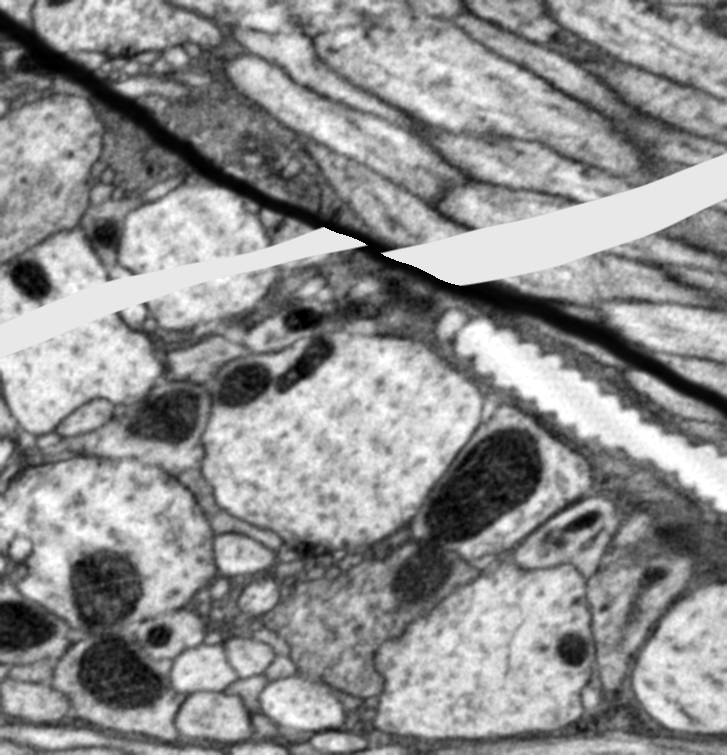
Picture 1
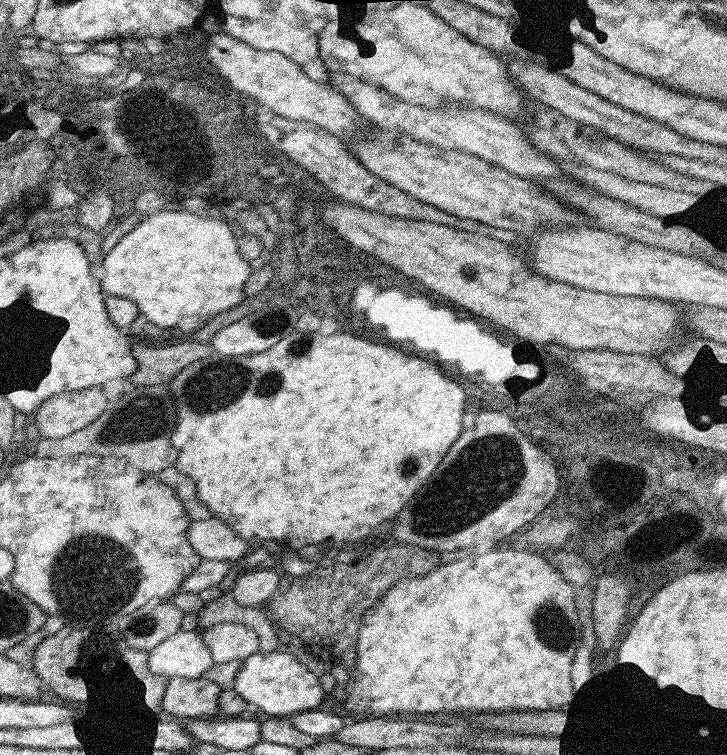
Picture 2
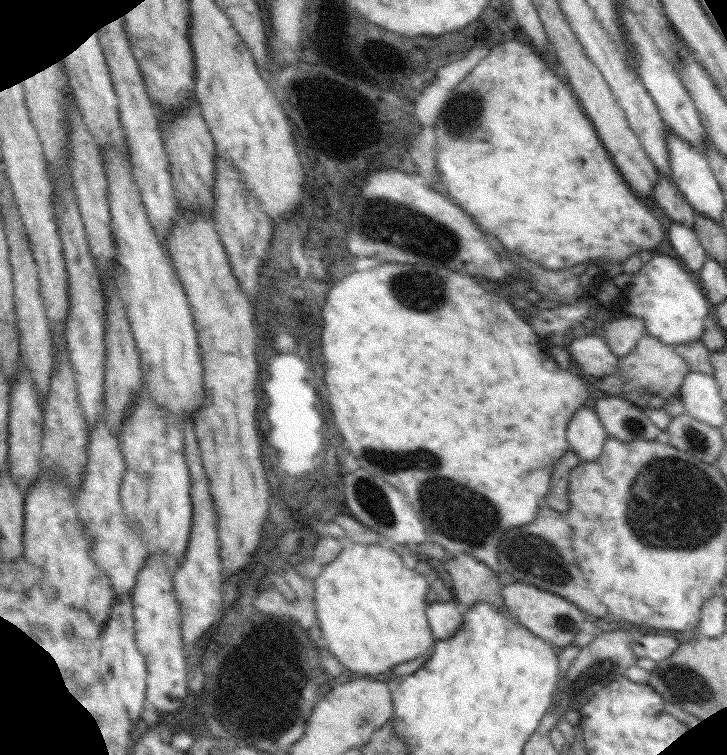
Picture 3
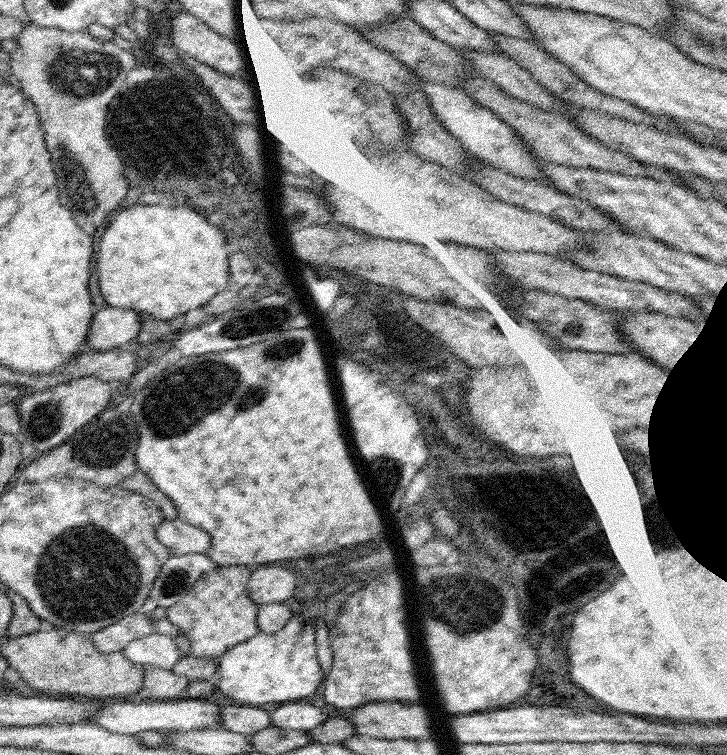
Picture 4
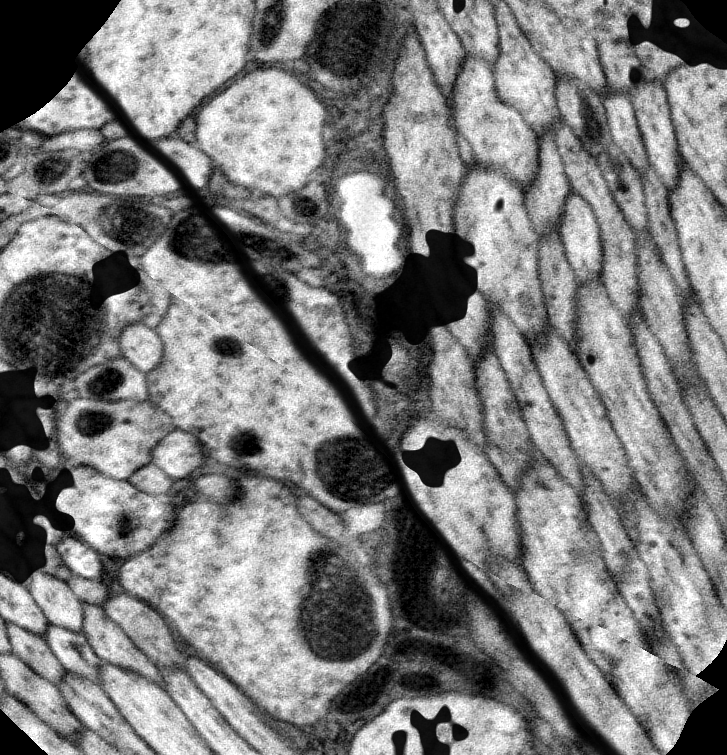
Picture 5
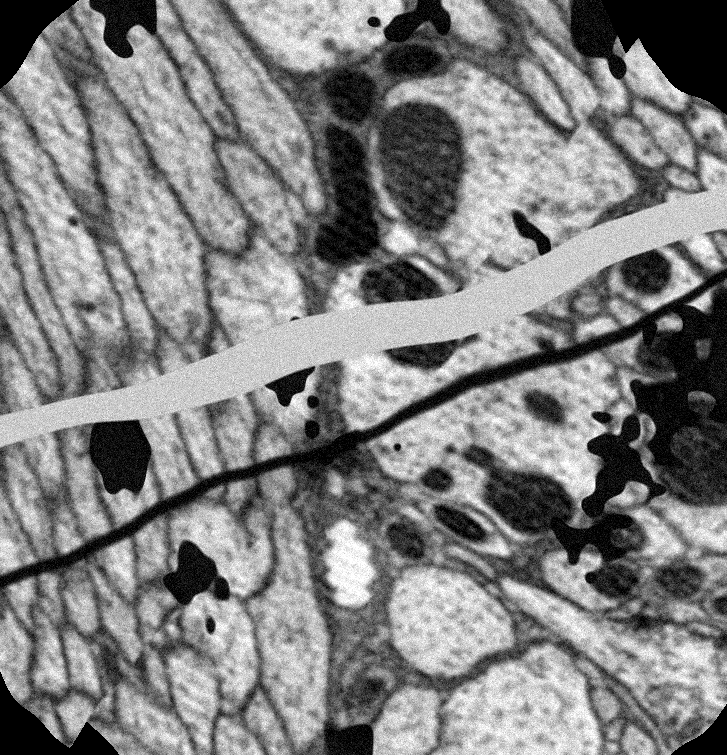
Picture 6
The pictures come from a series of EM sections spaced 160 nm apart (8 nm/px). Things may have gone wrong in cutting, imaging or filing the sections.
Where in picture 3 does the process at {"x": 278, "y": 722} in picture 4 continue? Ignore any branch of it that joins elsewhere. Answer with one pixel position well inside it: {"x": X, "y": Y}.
{"x": 685, "y": 243}

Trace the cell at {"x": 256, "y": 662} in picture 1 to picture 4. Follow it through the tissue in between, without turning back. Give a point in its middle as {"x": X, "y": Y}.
{"x": 217, "y": 614}

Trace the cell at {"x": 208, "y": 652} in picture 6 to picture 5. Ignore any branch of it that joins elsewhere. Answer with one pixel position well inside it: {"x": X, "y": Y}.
{"x": 500, "y": 137}

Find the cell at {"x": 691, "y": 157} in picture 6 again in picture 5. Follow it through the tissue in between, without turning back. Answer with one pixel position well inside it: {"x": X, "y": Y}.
{"x": 110, "y": 642}

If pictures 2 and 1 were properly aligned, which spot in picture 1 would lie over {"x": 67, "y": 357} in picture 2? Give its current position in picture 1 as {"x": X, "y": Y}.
{"x": 76, "y": 361}

